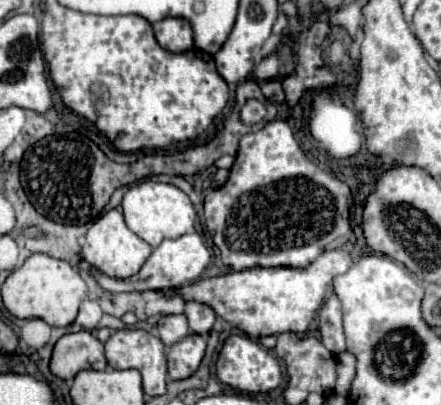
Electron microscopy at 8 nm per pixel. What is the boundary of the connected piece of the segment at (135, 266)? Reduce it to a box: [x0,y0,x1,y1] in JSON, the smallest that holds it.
[82,209,152,279]

